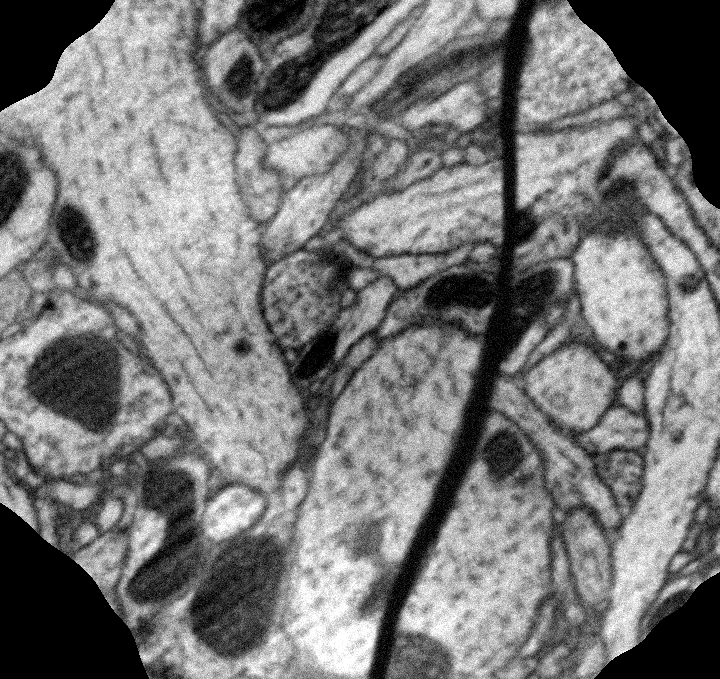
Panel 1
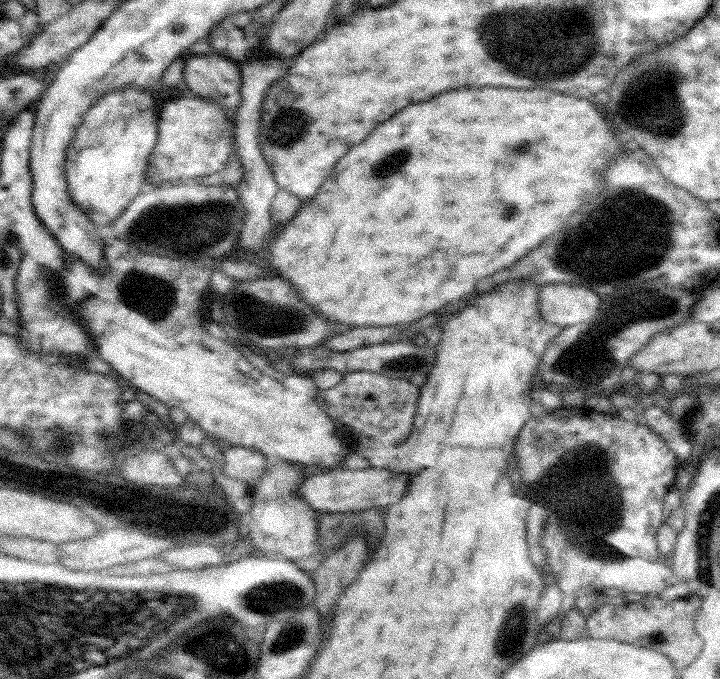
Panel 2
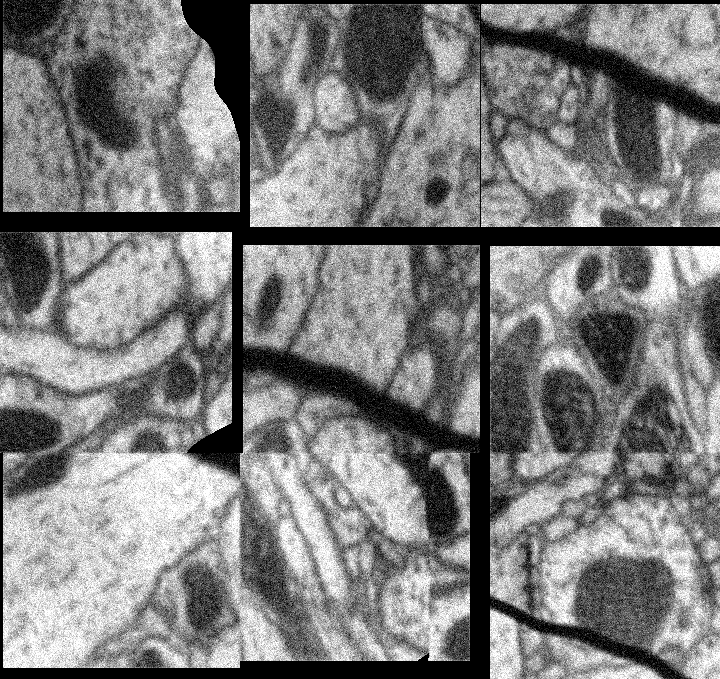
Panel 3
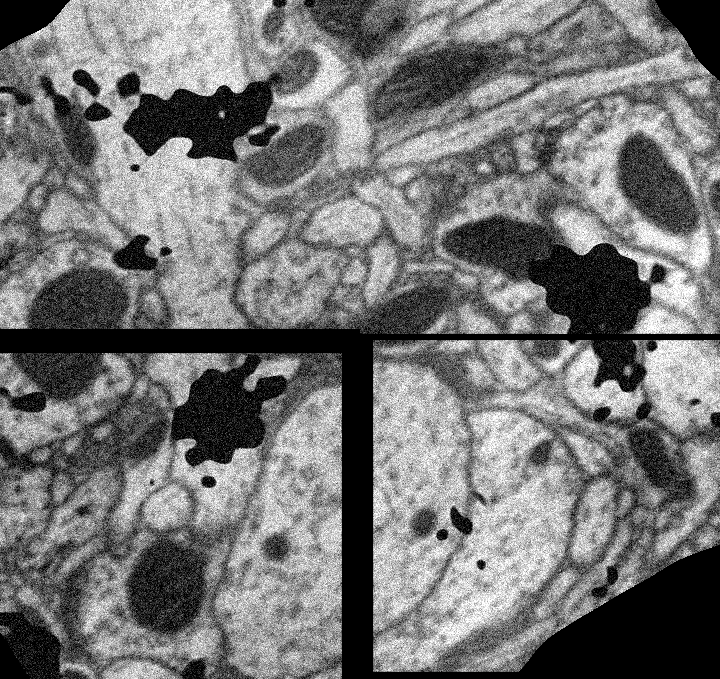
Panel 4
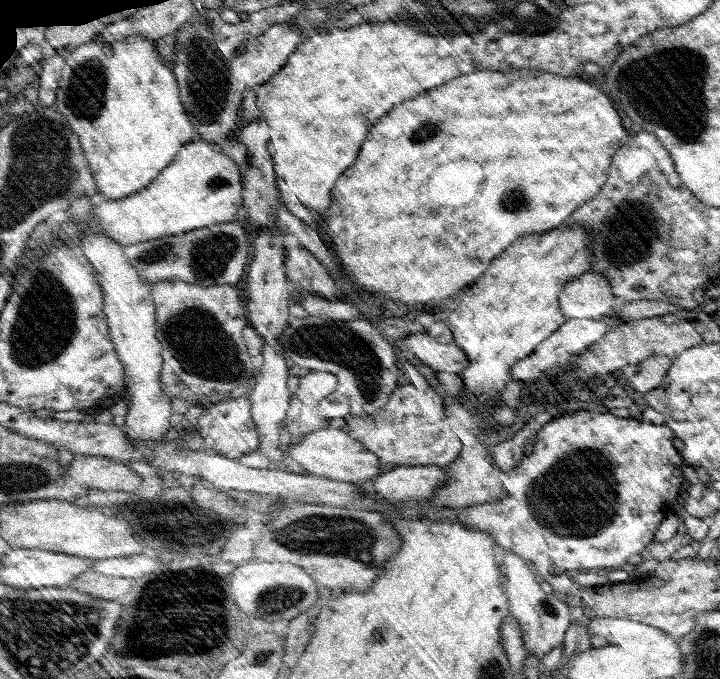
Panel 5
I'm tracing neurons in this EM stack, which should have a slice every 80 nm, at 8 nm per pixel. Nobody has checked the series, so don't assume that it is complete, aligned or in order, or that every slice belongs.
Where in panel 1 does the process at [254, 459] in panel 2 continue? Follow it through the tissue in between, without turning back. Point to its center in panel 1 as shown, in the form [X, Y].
[389, 161]

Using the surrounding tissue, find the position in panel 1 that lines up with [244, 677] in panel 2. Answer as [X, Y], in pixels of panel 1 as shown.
[249, 10]

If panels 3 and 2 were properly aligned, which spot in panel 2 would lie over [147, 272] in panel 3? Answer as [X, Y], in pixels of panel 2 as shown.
[123, 113]

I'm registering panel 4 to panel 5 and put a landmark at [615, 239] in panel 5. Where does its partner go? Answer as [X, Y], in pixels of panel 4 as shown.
[175, 574]

